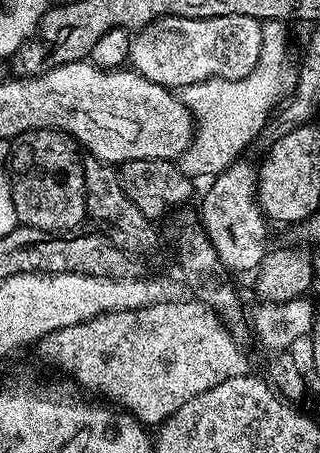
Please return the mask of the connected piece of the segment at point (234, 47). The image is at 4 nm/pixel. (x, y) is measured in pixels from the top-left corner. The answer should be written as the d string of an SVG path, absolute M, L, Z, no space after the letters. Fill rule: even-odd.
M163 17L151 25L138 30L131 39L129 65L134 72L158 85L166 85L172 91L211 77L227 80L241 79L254 71L261 55L263 25L254 17Z

